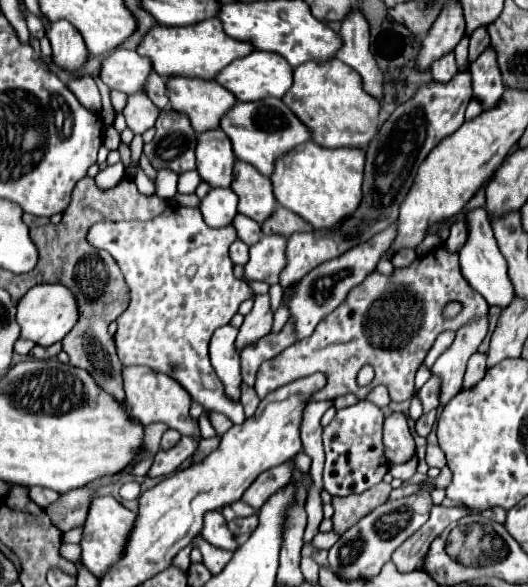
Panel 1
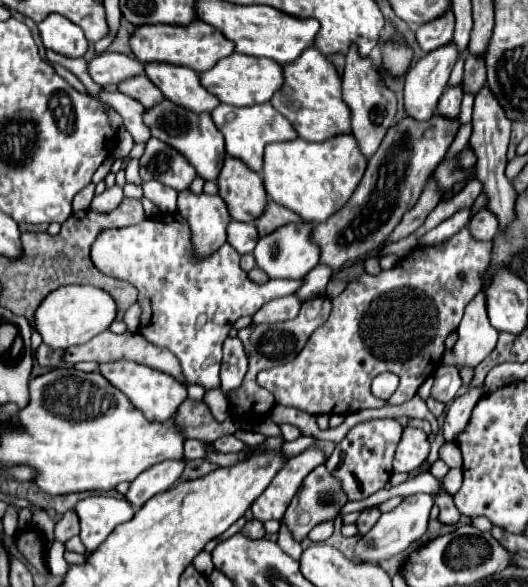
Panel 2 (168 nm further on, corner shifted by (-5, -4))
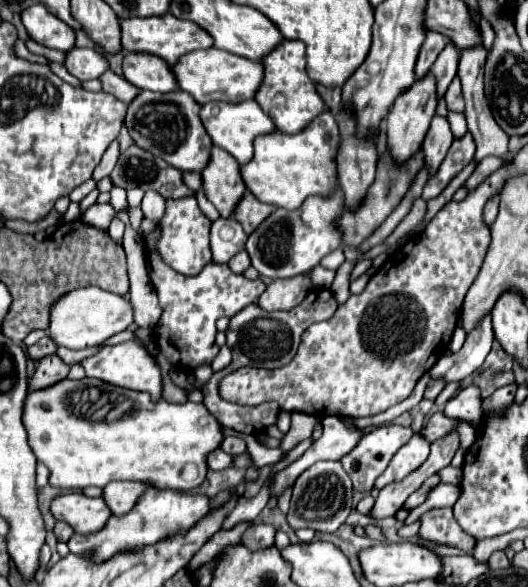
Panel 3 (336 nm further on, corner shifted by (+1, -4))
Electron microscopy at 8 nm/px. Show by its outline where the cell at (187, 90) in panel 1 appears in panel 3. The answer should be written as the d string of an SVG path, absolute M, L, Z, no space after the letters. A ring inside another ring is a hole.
M126 53L122 75L138 89L158 93L172 93L180 89L170 65L150 53Z

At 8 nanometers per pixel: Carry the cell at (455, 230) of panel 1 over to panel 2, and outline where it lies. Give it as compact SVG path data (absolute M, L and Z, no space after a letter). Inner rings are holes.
M482 209L470 221L470 231L472 231L474 239L492 241L498 231L498 217L490 209Z

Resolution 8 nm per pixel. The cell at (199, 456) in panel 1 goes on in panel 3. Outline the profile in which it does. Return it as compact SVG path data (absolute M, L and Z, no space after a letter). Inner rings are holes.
M224 437L222 443L220 443L220 449L224 453L230 453L230 455L240 455L246 451L246 443L238 437Z

